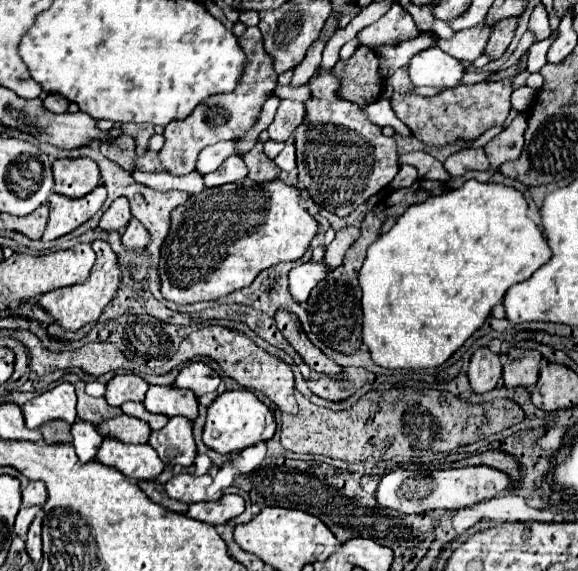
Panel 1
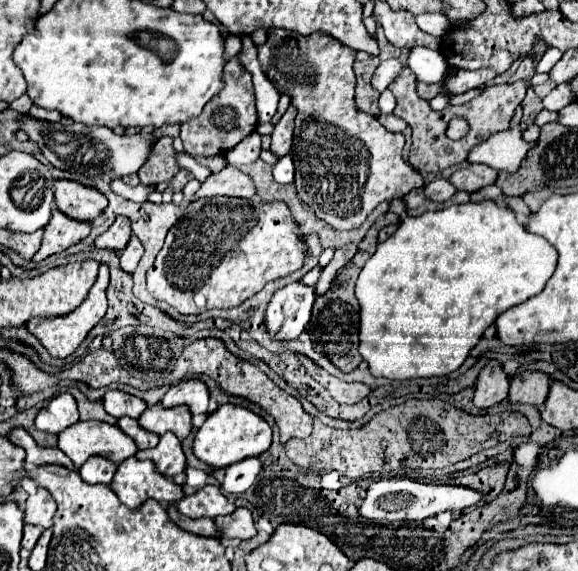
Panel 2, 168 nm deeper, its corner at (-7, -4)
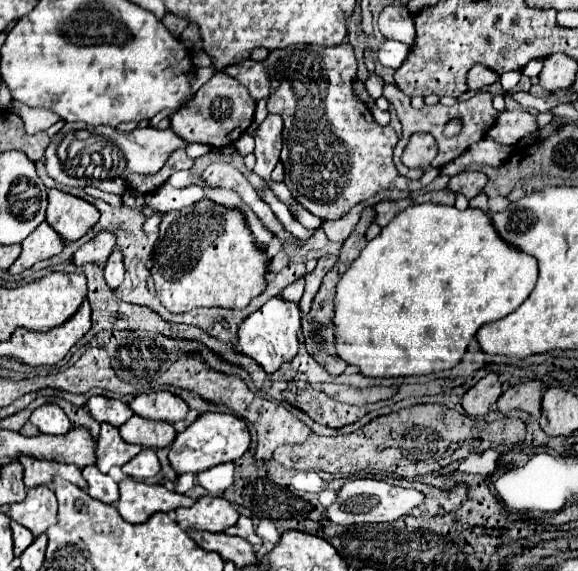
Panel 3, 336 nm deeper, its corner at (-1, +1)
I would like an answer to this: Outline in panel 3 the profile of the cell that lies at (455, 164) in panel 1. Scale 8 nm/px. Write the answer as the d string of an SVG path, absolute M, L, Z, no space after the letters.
M464 171L464 173L450 177L448 189L454 193L464 193L466 199L472 199L474 195L478 195L484 189L486 181L488 181L488 177L482 171Z

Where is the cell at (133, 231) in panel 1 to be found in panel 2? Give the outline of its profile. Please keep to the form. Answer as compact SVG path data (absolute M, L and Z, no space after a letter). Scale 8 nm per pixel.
M132 236L130 242L128 242L128 246L120 252L120 268L124 272L132 274L136 270L138 262L140 262L140 258L142 258L142 252L144 252L144 248L142 248L140 240L136 236Z

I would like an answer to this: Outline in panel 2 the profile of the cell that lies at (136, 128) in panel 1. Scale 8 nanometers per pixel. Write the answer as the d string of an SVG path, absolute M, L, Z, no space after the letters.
M162 136L156 142L148 162L138 170L140 182L146 186L160 184L160 182L164 182L164 178L172 178L174 174L178 174L180 164L174 158L176 158L176 150L172 148L172 138Z

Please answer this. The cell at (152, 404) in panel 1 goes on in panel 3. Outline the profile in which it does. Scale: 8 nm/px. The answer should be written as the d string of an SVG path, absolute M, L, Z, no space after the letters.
M132 415L132 419L128 419L128 423L120 427L120 435L128 443L160 449L174 441L176 429L168 421L154 421L154 419L142 419L140 415Z

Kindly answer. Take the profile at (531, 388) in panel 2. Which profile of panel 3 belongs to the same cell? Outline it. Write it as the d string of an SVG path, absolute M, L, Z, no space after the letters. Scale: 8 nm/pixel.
M530 379L508 387L500 395L496 407L502 413L508 413L510 409L524 409L532 417L540 417L540 401L542 401L542 381Z

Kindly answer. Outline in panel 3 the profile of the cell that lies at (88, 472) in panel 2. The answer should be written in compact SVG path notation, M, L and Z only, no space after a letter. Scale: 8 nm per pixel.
M88 465L82 469L82 477L86 479L88 483L88 493L104 503L116 503L118 499L118 483L102 473L96 465Z

